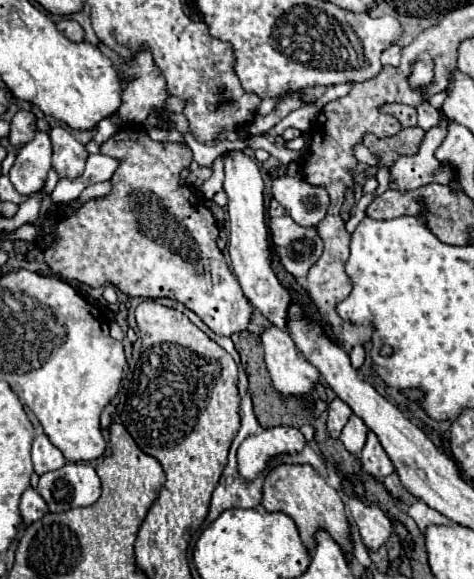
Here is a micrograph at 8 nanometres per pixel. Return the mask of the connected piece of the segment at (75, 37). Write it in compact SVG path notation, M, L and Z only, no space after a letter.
M69 17L61 19L61 21L57 23L57 29L59 29L59 31L65 35L65 37L69 37L71 41L83 41L83 39L85 39L83 27L81 27L77 21L69 19Z

